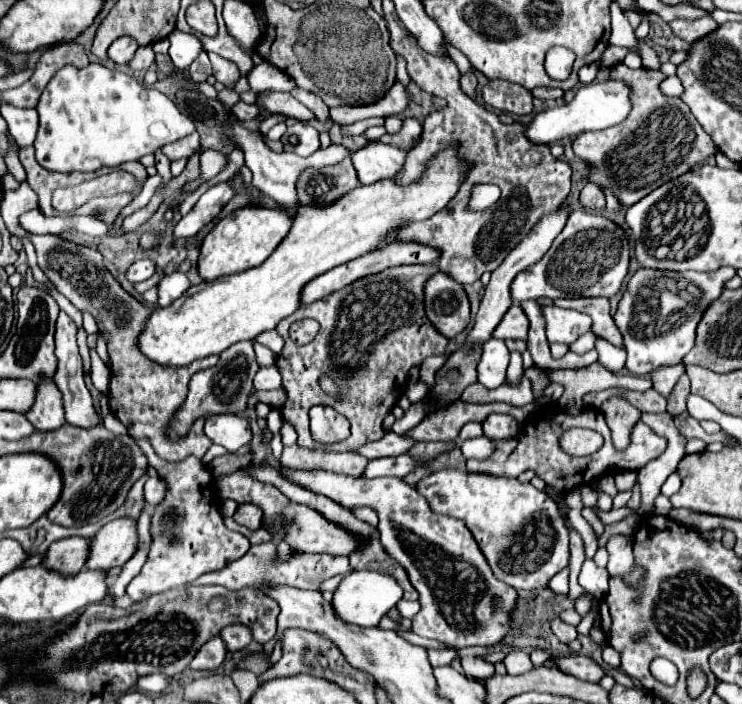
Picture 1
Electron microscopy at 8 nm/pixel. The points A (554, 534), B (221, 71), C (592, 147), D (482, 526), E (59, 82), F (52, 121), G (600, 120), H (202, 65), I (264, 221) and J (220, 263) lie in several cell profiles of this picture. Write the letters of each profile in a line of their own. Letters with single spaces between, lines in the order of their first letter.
A D
B
C
E F
G
H
I J

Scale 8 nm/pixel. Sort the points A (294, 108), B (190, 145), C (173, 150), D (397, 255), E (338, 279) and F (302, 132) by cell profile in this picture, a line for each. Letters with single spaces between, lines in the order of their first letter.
A
B C
D E
F

